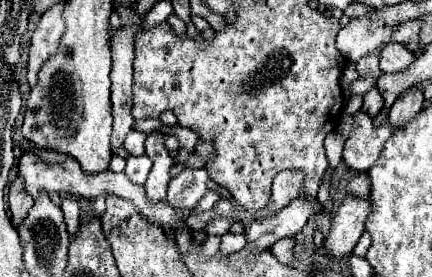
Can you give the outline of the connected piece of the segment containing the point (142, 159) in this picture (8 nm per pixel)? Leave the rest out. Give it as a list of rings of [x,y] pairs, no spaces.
[[[143,154],[143,156],[129,156],[129,158],[127,158],[127,166],[125,166],[123,172],[127,174],[127,178],[129,178],[133,184],[143,186],[149,170],[151,170],[151,160]]]

